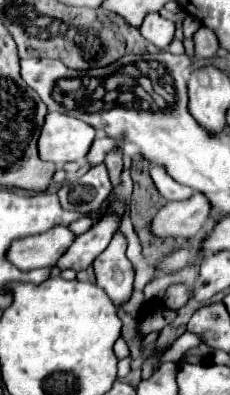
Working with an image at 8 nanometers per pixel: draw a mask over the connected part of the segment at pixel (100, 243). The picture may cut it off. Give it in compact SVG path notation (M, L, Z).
M104 214L88 232L76 236L76 242L72 242L66 254L58 260L58 268L74 268L76 272L88 268L96 260L96 256L110 244L112 234L118 230L118 226L118 214Z

